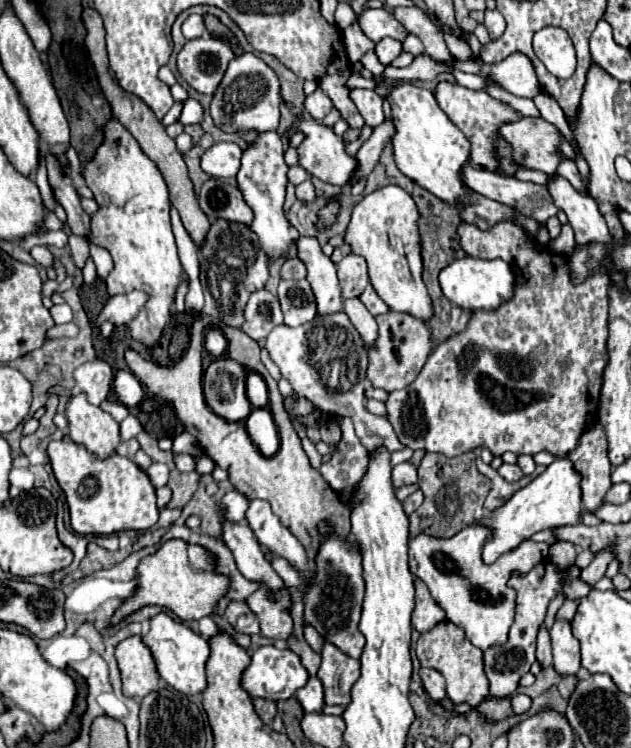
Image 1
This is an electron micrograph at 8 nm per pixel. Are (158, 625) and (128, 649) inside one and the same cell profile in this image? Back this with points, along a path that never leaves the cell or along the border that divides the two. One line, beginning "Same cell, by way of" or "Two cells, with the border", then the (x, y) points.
Two cells, with the border (142, 635), (143, 644), (151, 651), (151, 656), (153, 656), (162, 682)

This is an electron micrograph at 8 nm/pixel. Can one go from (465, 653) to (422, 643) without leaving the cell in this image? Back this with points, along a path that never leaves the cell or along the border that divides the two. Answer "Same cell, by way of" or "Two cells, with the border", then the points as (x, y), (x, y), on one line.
Same cell, by way of (441, 635)

